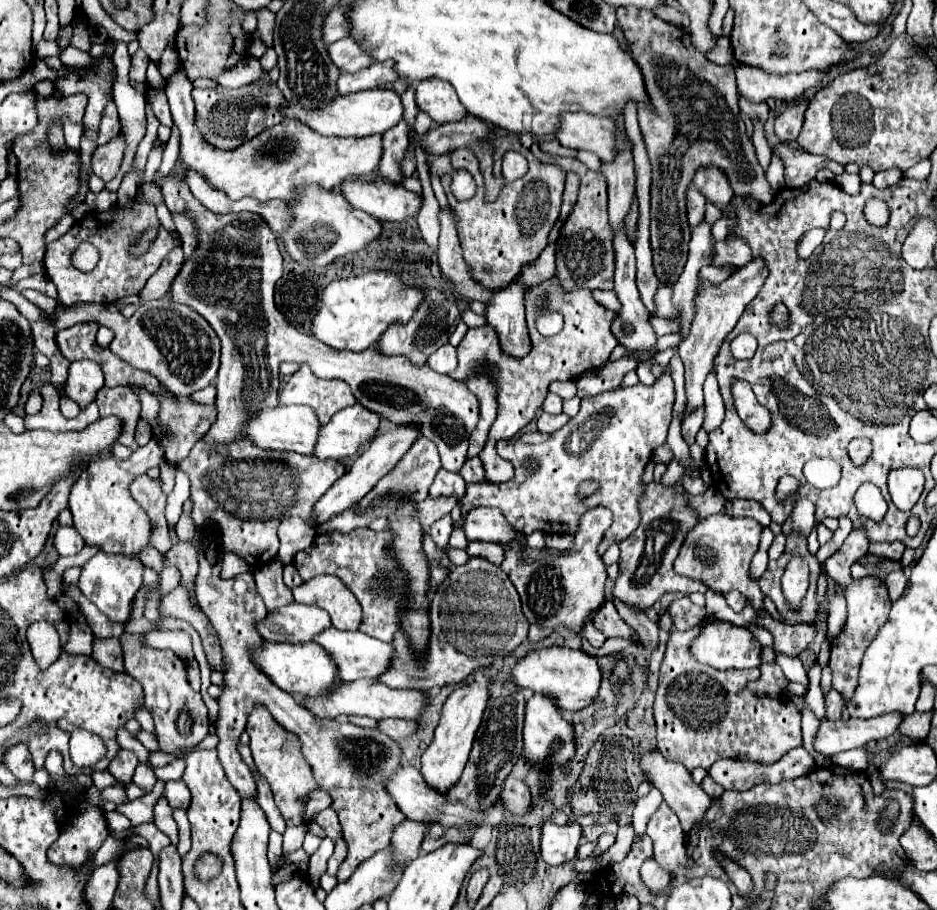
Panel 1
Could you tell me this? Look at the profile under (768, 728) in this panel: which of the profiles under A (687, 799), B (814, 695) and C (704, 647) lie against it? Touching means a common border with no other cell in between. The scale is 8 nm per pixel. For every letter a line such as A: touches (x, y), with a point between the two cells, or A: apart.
A: touches (673, 761)
B: touches (794, 704)
C: touches (711, 665)

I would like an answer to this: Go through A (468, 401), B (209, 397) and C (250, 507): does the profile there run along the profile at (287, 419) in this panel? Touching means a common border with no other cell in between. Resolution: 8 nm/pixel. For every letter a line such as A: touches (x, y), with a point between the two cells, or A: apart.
A: touches (253, 415)
B: apart
C: touches (274, 449)

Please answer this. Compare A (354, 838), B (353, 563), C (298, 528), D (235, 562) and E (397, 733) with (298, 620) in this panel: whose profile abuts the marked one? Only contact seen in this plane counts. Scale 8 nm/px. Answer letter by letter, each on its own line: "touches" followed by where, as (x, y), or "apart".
A: touches (256, 628)
B: apart
C: apart
D: apart
E: apart

